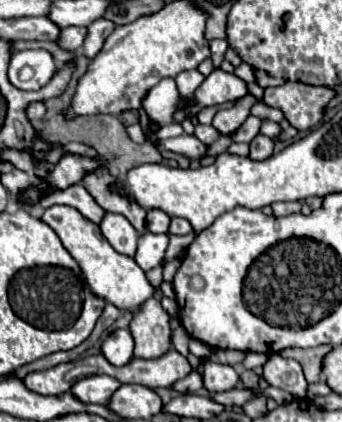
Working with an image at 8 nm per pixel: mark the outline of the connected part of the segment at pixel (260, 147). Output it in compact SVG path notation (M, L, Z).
M257 135L253 141L251 141L251 153L249 153L249 157L251 159L267 159L271 153L273 153L273 147L275 147L275 143L273 143L273 139L271 137L267 137L267 135Z

